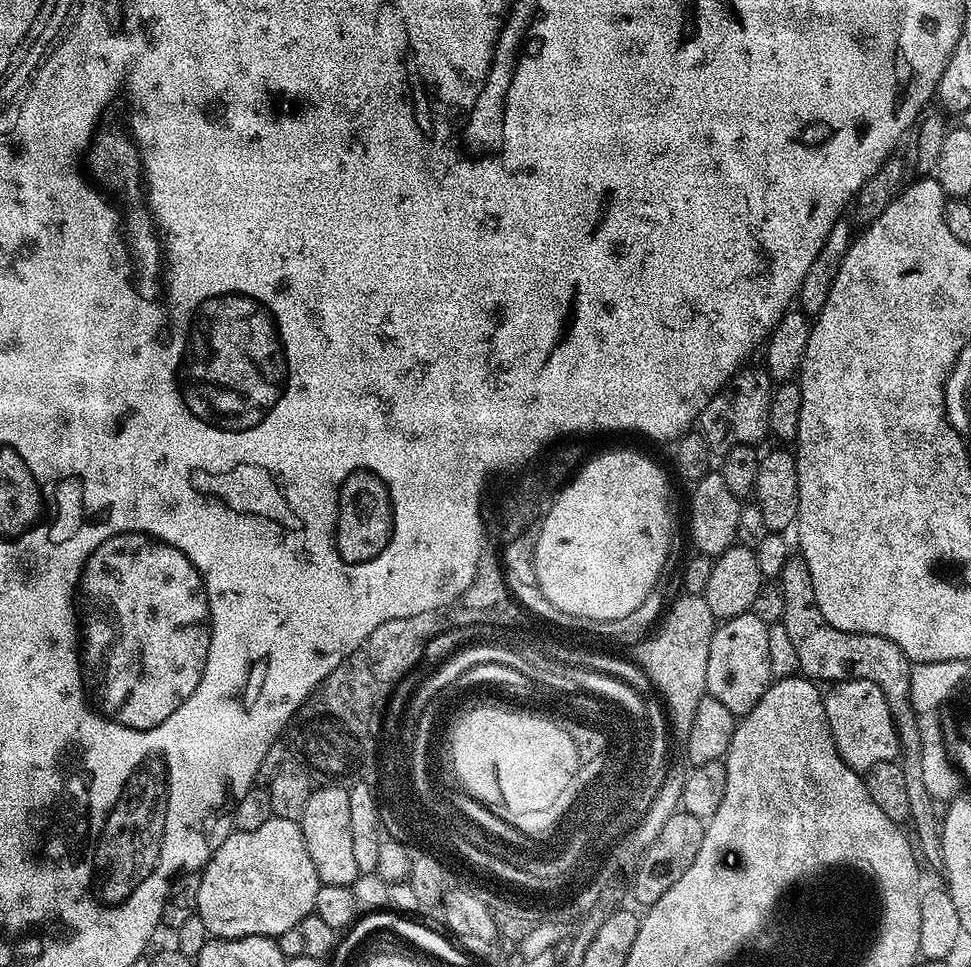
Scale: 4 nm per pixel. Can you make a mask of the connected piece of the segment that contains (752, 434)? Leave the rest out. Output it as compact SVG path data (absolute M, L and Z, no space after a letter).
M748 366L737 372L728 381L728 385L708 403L706 410L702 410L698 421L698 432L708 443L709 453L723 454L734 446L743 444L756 446L763 436L769 435L768 419L774 381L767 371L757 368Z

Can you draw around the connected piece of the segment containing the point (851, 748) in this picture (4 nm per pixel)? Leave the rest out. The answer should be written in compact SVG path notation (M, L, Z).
M841 680L833 683L829 692L823 693L826 722L830 726L836 753L854 771L865 774L871 768L868 764L868 746L884 744L884 736L890 736L892 721L886 696L874 682L865 680Z

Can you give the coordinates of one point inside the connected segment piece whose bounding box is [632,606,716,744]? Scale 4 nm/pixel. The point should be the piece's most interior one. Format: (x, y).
(674, 660)

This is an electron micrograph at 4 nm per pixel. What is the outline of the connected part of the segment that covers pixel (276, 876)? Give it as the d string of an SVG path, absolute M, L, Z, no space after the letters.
M273 818L262 822L254 830L233 830L218 846L200 872L195 915L202 918L209 937L221 940L237 940L247 936L271 936L278 938L290 930L290 926L313 915L314 898L318 898L321 882L314 862L310 862L310 850L306 850L306 838L302 838L299 823L294 820Z

